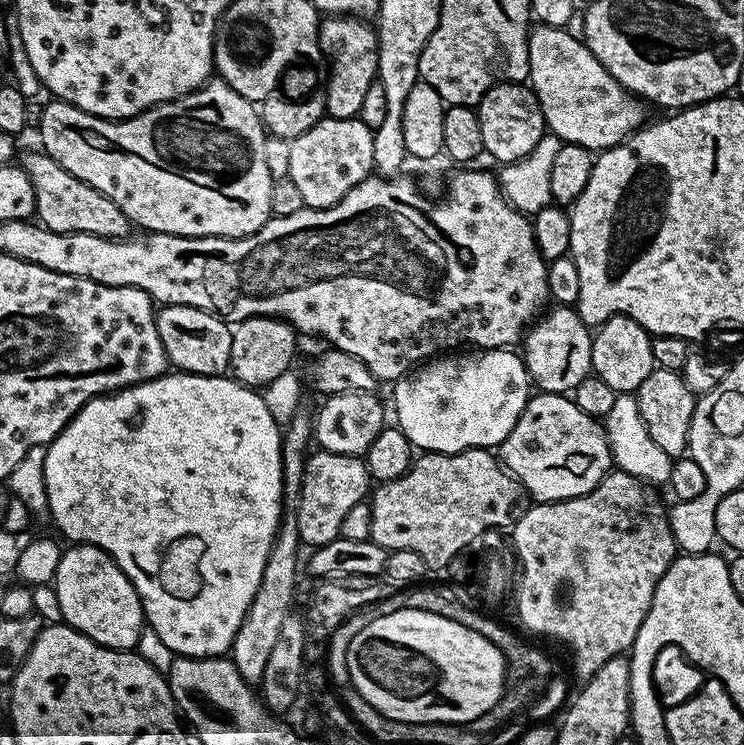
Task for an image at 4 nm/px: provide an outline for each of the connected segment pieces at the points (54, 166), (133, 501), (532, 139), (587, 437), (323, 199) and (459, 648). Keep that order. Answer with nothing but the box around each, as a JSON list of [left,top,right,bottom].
[[22,150,130,240],[44,370,284,657],[478,83,546,165],[498,392,614,502],[288,118,374,208],[343,608,506,726]]

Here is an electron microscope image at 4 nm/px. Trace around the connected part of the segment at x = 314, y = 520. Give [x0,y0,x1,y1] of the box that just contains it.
[296,450,369,549]

